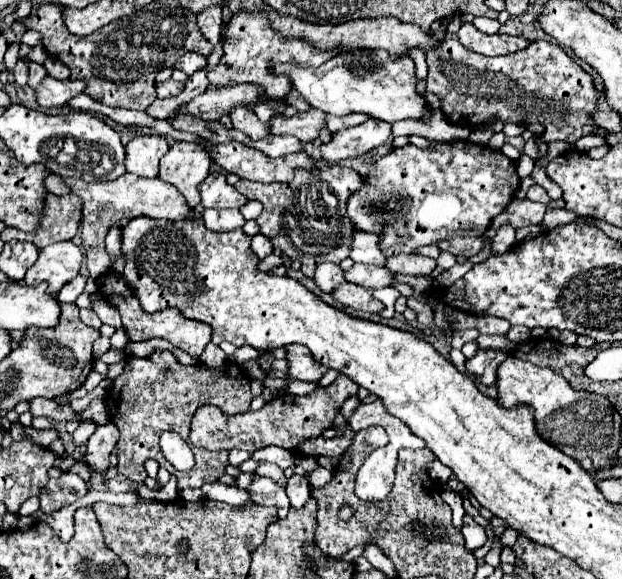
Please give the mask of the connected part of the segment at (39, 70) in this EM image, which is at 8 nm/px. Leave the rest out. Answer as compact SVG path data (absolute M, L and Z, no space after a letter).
M22 58L24 62L26 62L26 66L28 66L28 70L30 70L30 78L28 78L28 86L30 88L38 88L38 82L42 82L42 78L46 78L48 76L48 72L46 72L46 68L42 66L42 64L36 64L36 62L32 62L30 58Z

